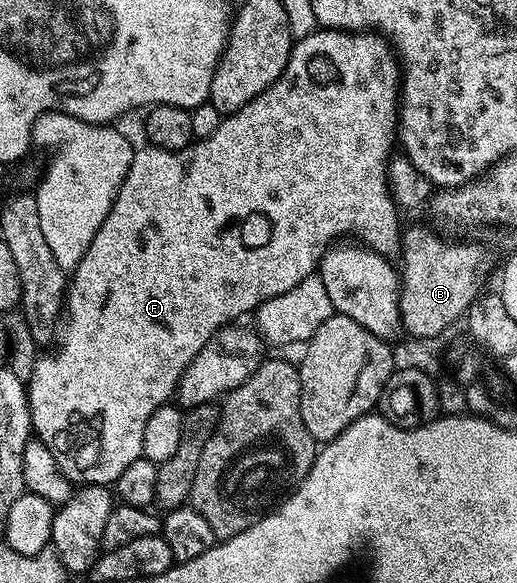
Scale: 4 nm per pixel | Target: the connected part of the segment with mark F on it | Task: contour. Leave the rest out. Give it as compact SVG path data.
M321 28L310 33L307 36L302 36L296 41L289 55L287 66L283 70L283 74L275 83L267 90L263 90L263 94L259 94L255 98L251 98L251 102L247 102L247 106L243 106L237 112L230 112L224 117L219 126L219 130L215 130L215 134L211 134L205 140L197 140L189 145L189 147L172 152L171 150L163 150L162 148L154 148L152 146L138 147L133 153L133 161L127 170L127 178L123 178L123 186L119 186L119 194L115 198L115 202L111 206L111 210L107 214L107 218L103 218L103 226L99 226L98 233L91 240L91 244L87 247L83 258L78 262L77 267L71 272L71 279L67 284L67 295L64 300L63 311L63 328L65 326L65 337L61 340L61 349L58 352L53 352L50 356L41 356L33 364L33 373L30 374L29 380L27 376L27 395L29 398L29 413L31 414L31 422L33 423L33 432L36 439L41 440L47 446L47 450L51 450L51 454L55 458L55 462L59 466L59 470L69 480L73 481L74 485L84 486L86 484L100 484L109 486L116 481L117 473L122 472L126 464L131 463L134 458L141 456L141 431L143 426L147 426L147 418L151 418L151 414L160 404L166 403L176 393L177 384L181 380L181 376L187 370L189 363L195 358L195 354L199 354L199 350L203 350L203 346L207 346L207 342L220 329L240 318L244 312L252 313L263 302L267 302L271 298L275 298L279 294L287 294L287 290L291 290L291 286L299 286L299 282L303 282L303 278L314 275L318 271L322 256L329 247L342 238L356 238L364 247L374 248L377 253L386 258L393 258L400 253L401 237L403 235L403 223L397 217L399 207L389 191L389 178L387 175L387 165L391 160L389 151L395 148L395 137L398 135L397 122L399 119L399 93L403 87L403 72L399 67L398 57L395 55L394 49L391 47L386 37L372 31L364 32L342 32L340 28Z

